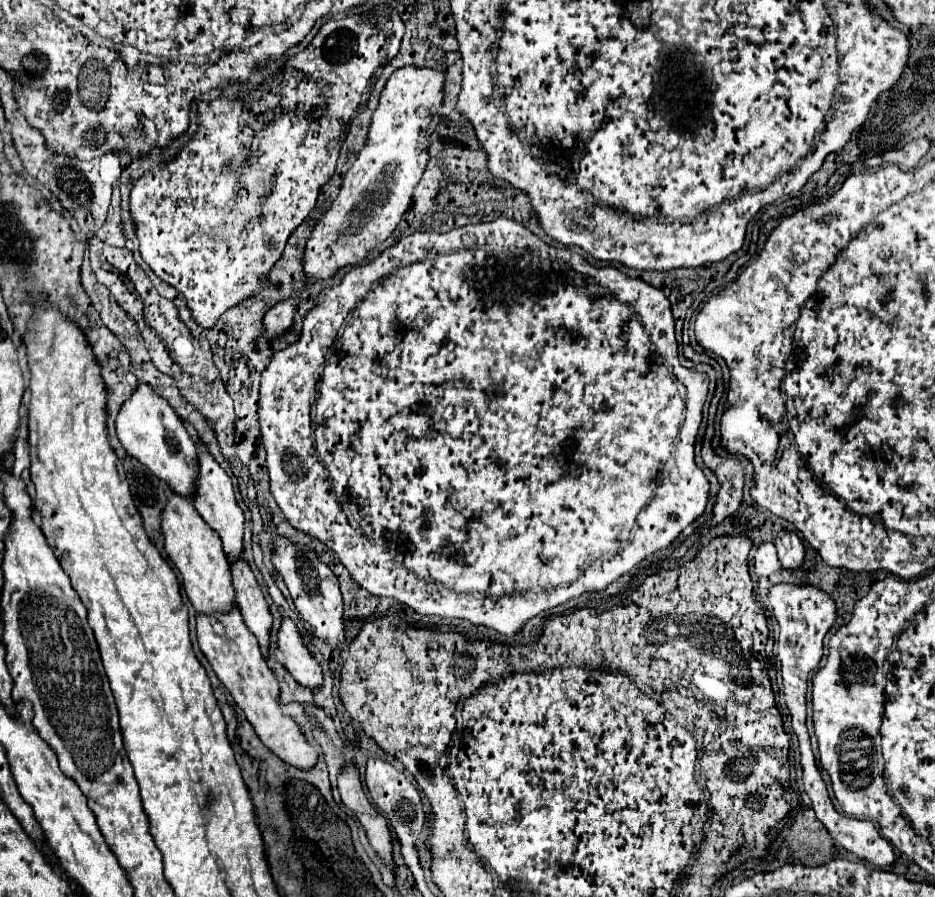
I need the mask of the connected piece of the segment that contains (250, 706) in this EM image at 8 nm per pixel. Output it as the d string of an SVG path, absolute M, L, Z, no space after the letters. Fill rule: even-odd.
M231 607L225 613L199 613L197 615L197 641L205 657L209 659L213 671L217 673L219 681L229 689L235 703L243 709L247 721L255 727L255 733L259 739L285 763L295 765L299 769L309 769L317 761L317 751L305 741L299 725L285 717L279 707L279 685L273 677L271 669L267 667L265 657L261 655L261 647L257 643L257 637L249 631L245 625L239 607ZM215 621L219 627L215 627Z

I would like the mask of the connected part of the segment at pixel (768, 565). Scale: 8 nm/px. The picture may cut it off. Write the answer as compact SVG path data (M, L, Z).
M761 543L759 545L759 555L755 555L755 573L769 577L773 571L777 571L781 567L779 559L777 559L777 551L773 543Z

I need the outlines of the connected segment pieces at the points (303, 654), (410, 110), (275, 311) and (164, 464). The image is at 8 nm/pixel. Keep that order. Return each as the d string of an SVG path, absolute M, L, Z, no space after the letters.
M283 617L281 627L277 631L277 649L283 653L285 669L287 673L301 685L315 689L321 687L321 667L309 653L309 649L303 645L303 639L299 637L299 631L295 623L289 617Z
M413 65L401 67L391 75L373 113L365 147L345 173L341 193L307 241L303 257L307 281L333 277L339 267L355 265L395 231L429 159L427 139L435 127L433 117L441 111L443 81L441 71Z
M285 299L277 305L273 305L265 317L263 317L263 323L265 323L265 329L267 329L267 337L273 339L277 335L281 335L285 329L289 329L293 325L293 313L297 309L297 299Z
M139 383L131 397L121 405L121 411L115 421L117 437L129 455L145 463L153 475L169 483L169 487L185 497L193 493L193 475L197 475L197 451L195 441L183 427L179 415L173 407L153 391L147 383Z

